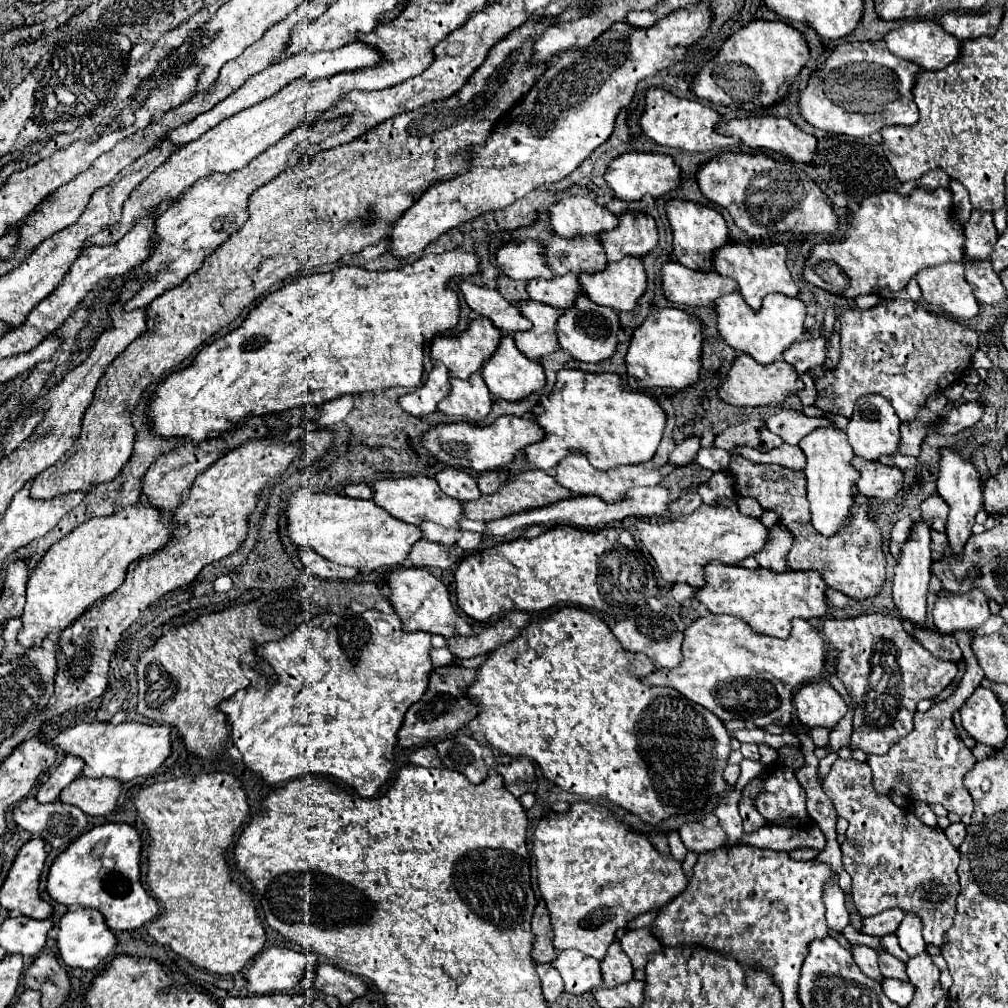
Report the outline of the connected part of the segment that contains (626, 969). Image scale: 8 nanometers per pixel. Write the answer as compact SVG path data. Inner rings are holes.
M620 929L616 933L616 939L612 941L606 957L602 959L604 987L616 987L616 985L622 985L622 983L628 983L630 979L634 979L634 967L620 945L620 939L624 937L624 933L626 933L626 929Z

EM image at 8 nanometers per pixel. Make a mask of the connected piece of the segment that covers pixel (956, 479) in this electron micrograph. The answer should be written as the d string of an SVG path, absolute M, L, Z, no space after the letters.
M942 449L940 459L940 475L938 475L938 493L948 503L950 515L946 523L946 535L948 545L954 555L960 555L964 551L966 541L972 535L972 525L976 523L976 513L982 509L982 491L980 491L980 473L976 471L974 463L962 459L952 449Z

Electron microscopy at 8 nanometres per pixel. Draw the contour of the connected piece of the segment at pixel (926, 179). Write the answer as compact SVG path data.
M930 171L930 173L926 173L926 175L922 177L922 181L918 181L918 183L920 183L920 187L924 187L924 189L948 187L950 177L948 177L946 173L942 173L942 171Z

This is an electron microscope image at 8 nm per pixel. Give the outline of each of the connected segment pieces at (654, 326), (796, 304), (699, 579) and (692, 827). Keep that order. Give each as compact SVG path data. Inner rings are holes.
M656 309L634 331L626 355L628 385L632 389L670 387L686 389L694 385L702 371L702 321L688 317L682 309Z
M736 291L726 297L720 297L714 305L718 311L718 331L722 333L726 343L738 351L748 353L750 357L754 357L758 363L764 363L764 365L778 361L782 353L806 333L806 327L804 327L806 305L798 297L786 297L786 295L774 293L766 297L760 311L754 311L744 301L744 297Z
M734 501L716 505L700 505L692 515L678 517L666 523L638 523L638 535L646 551L654 557L660 575L668 583L688 583L696 589L706 585L704 567L710 561L738 565L742 559L758 553L770 541L770 529L756 517L744 517Z
M686 823L680 827L680 839L688 851L700 855L722 847L726 843L726 833L722 827L706 829L700 823Z

